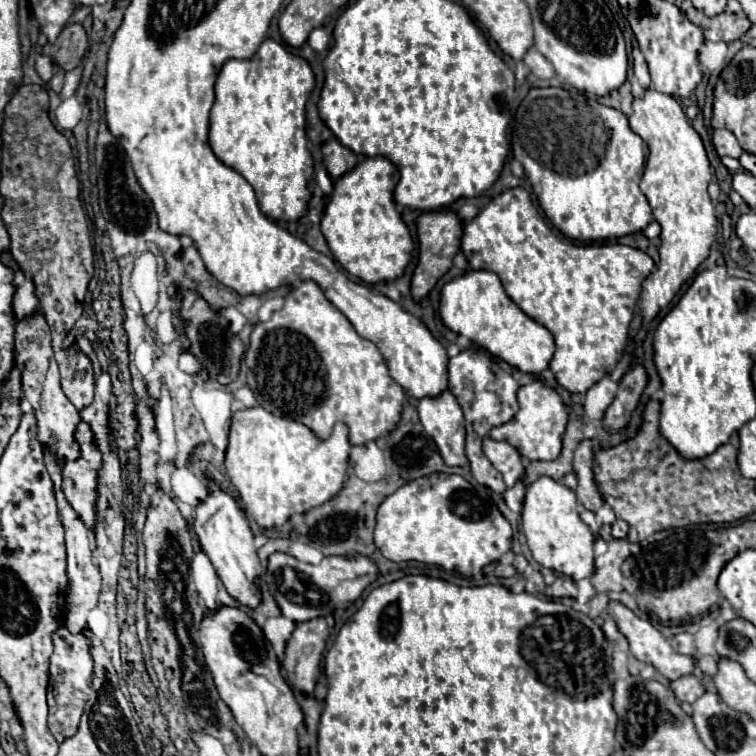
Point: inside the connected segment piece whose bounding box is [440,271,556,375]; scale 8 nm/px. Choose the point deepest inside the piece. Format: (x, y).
(475, 305)

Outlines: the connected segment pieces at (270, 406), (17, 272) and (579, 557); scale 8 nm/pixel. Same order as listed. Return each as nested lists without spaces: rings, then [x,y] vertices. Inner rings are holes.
[[[302,281],[292,289],[284,307],[272,313],[268,323],[256,323],[250,335],[250,345],[244,355],[248,365],[248,385],[256,395],[256,401],[278,417],[288,417],[310,427],[318,437],[326,439],[332,433],[336,421],[344,421],[350,429],[352,445],[366,445],[390,431],[400,421],[404,405],[402,387],[390,377],[388,365],[378,347],[362,339],[350,321],[326,299],[322,289],[314,281]]]
[[[10,251],[2,253],[2,261],[14,271],[14,299],[12,299],[12,307],[14,307],[14,315],[18,321],[32,317],[34,313],[42,313],[42,305],[40,299],[36,295],[36,285],[32,279],[28,279],[24,275],[24,271],[20,269],[20,265],[14,261]]]
[[[540,477],[526,489],[522,509],[522,531],[534,559],[548,569],[560,571],[574,581],[594,573],[594,535],[580,519],[580,505],[576,493],[552,477]]]

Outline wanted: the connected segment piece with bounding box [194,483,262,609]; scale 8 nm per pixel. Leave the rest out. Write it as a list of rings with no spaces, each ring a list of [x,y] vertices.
[[[210,483],[210,495],[206,501],[198,503],[194,531],[200,537],[202,551],[210,557],[220,581],[224,583],[226,591],[244,607],[258,607],[262,601],[262,593],[256,587],[256,579],[262,573],[262,565],[254,547],[254,533],[244,517],[244,511],[238,503],[224,491],[220,491],[214,483]]]

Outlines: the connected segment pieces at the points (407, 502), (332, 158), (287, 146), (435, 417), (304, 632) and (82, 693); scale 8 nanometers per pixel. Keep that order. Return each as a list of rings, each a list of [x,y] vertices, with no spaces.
[[[434,473],[430,477],[420,477],[418,481],[410,481],[402,485],[396,493],[384,499],[378,509],[374,543],[382,551],[382,555],[390,561],[418,561],[426,565],[438,565],[446,571],[458,571],[464,577],[472,577],[482,571],[482,567],[498,561],[512,543],[512,527],[498,511],[494,503],[494,493],[482,487],[482,493],[468,483],[460,475],[444,475]]]
[[[338,139],[326,141],[322,147],[322,155],[324,155],[324,167],[332,179],[342,177],[350,169],[354,169],[354,165],[358,163],[358,157],[350,149],[340,145]]]
[[[266,39],[252,59],[228,59],[216,79],[216,99],[210,109],[208,131],[210,147],[224,165],[244,175],[258,197],[262,213],[272,221],[296,221],[306,213],[306,203],[310,199],[308,181],[314,169],[304,131],[304,105],[312,89],[314,73],[308,61],[294,55],[284,43],[274,39]]]
[[[446,391],[436,399],[418,401],[418,415],[426,433],[436,441],[444,463],[448,467],[466,467],[464,415],[454,395]]]
[[[324,619],[298,623],[286,643],[282,673],[294,693],[312,695],[320,675],[320,659],[326,649],[328,625]]]
[[[66,627],[58,629],[58,633],[54,633],[54,653],[50,657],[50,683],[48,683],[48,707],[50,707],[48,727],[58,741],[64,741],[78,729],[78,721],[80,715],[84,713],[84,703],[90,693],[88,687],[90,673],[92,673],[92,661],[86,637],[82,637],[82,633],[72,635]]]

